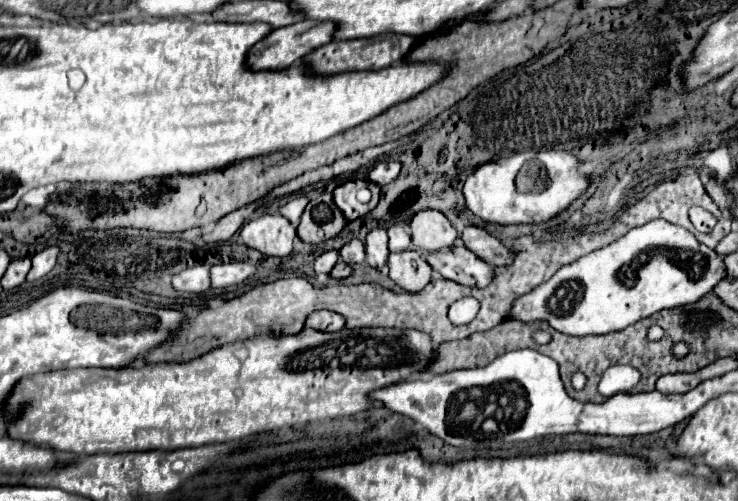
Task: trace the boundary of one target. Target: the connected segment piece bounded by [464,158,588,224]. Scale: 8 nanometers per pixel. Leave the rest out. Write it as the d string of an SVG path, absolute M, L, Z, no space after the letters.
M506 158L506 160L496 160L496 162L488 162L488 164L482 164L480 168L476 168L464 182L464 198L466 198L466 208L476 214L478 218L482 218L484 222L496 222L496 224L526 224L526 222L544 222L552 216L556 216L558 212L566 210L566 206L576 200L588 186L588 180L584 174L572 174L572 186L560 186L560 190L554 190L554 194L526 194L526 192L520 192L516 188L516 174L512 174L514 170L514 158Z

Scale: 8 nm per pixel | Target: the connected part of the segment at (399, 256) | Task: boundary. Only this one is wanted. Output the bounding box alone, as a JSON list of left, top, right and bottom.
[388,252,432,292]

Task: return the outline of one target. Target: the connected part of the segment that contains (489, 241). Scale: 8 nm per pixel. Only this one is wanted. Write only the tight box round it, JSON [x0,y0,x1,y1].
[460,226,512,266]

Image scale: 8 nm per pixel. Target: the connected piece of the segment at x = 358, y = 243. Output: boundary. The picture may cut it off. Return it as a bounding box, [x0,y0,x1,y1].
[340,240,364,264]

